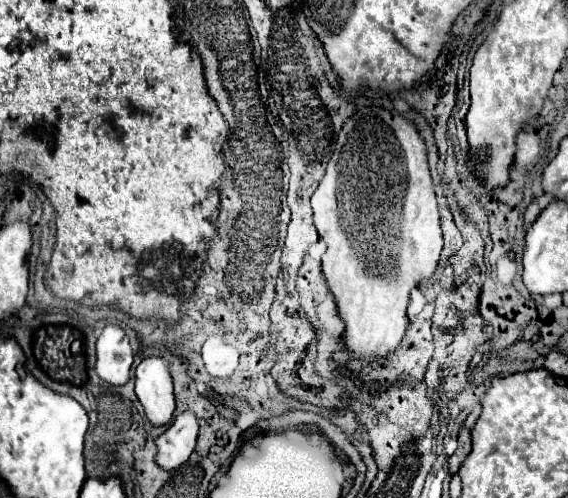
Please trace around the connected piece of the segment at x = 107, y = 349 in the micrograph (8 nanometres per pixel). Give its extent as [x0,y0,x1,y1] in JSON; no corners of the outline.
[97,323,133,385]

